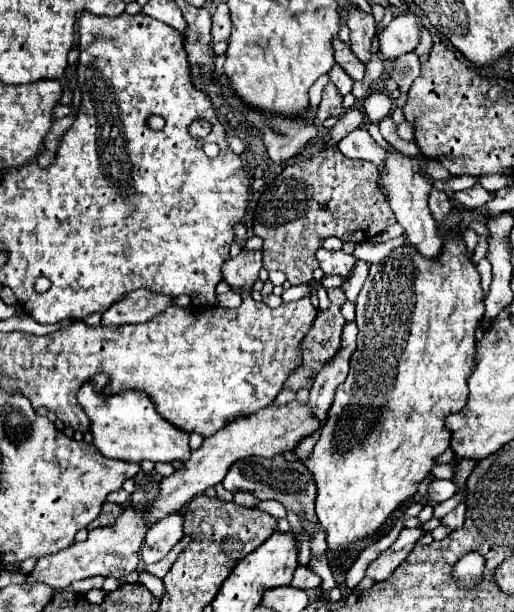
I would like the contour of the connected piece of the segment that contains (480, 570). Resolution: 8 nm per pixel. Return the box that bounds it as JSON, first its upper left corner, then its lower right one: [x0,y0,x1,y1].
[452,553,484,591]

